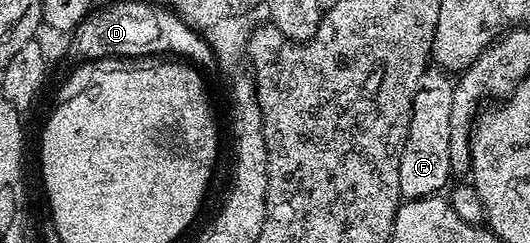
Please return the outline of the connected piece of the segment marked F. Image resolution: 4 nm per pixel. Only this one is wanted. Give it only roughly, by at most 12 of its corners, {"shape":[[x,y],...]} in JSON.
{"shape":[[421,76],[401,152],[399,192],[430,198],[453,178],[452,79]]}

